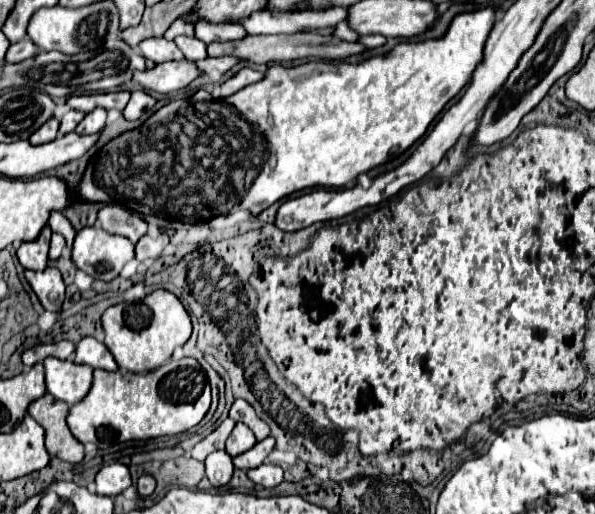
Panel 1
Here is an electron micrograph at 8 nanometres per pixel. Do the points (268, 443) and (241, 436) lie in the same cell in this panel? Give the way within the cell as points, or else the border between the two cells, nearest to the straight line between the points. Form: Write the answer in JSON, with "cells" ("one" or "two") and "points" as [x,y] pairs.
{"cells":"two","points":[[233,457],[239,456],[240,454],[247,452],[248,450],[250,450],[250,448],[253,448],[259,441]]}

